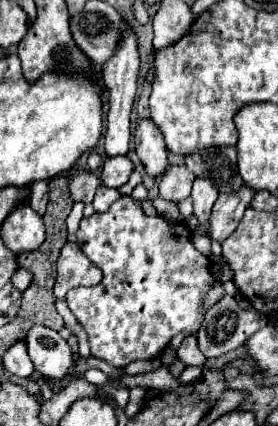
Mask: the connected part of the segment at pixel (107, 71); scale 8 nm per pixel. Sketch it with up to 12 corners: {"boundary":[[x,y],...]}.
{"boundary":[[128,31],[102,65],[108,89],[104,149],[126,155],[138,79],[138,41]]}

